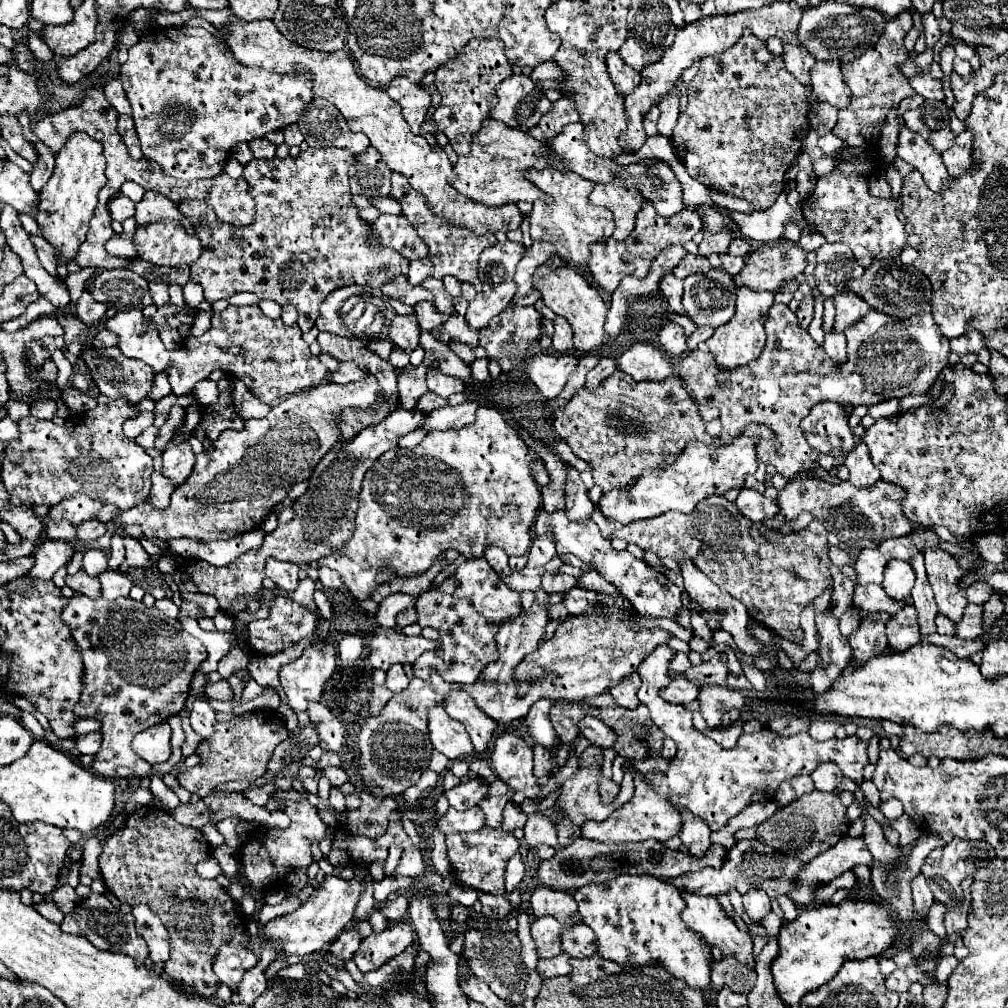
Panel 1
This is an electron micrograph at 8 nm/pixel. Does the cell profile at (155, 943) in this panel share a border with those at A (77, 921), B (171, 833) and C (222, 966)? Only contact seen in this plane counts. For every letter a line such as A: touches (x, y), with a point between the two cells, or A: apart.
A: touches (139, 934)
B: touches (162, 924)
C: apart

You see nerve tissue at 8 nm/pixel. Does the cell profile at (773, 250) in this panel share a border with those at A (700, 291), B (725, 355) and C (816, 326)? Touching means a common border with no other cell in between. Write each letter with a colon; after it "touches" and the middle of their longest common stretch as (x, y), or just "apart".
A: touches (733, 281)
B: touches (755, 290)
C: apart

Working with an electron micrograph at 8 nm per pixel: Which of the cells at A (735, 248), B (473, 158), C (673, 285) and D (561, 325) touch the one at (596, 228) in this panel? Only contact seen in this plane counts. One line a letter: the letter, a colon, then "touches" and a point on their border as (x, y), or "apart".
A: apart
B: touches (538, 186)
C: apart
D: apart

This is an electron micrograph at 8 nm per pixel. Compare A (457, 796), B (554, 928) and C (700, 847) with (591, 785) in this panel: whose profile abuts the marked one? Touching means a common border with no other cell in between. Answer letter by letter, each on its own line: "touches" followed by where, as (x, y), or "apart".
A: apart
B: apart
C: apart

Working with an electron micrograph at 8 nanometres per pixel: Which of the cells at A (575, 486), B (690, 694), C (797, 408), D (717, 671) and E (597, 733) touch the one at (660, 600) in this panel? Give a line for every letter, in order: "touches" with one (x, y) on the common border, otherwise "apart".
A: touches (573, 520)
B: apart
C: apart
D: apart
E: apart

